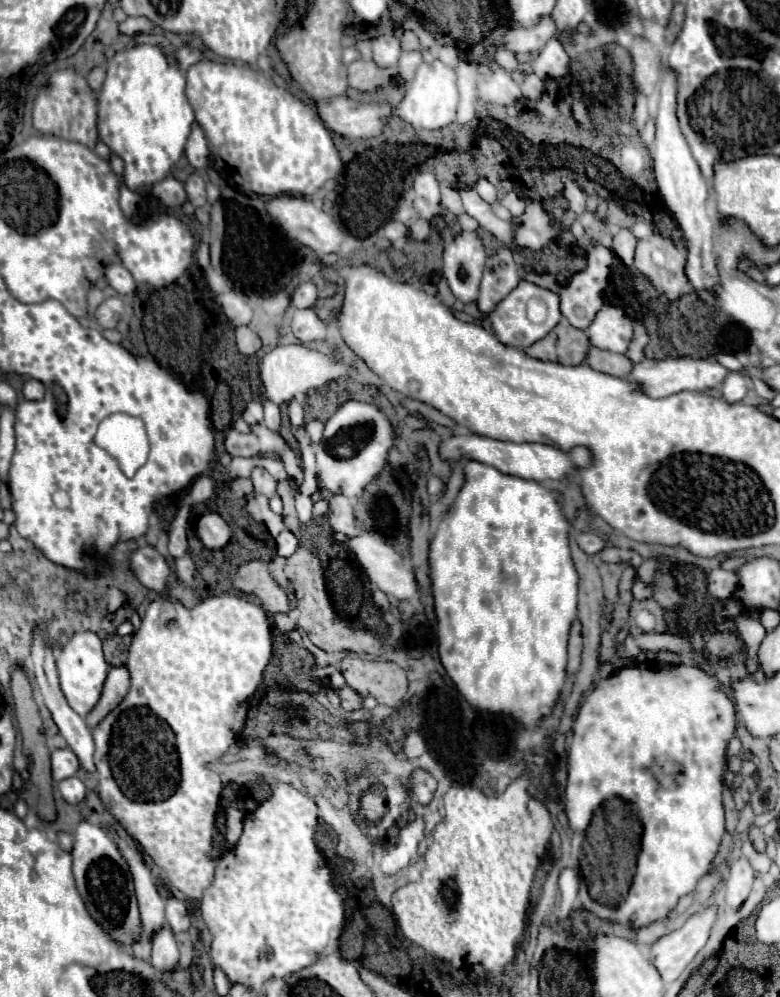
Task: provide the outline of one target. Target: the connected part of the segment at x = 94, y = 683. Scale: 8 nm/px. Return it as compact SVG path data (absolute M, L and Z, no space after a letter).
M90 631L88 633L74 633L70 637L70 641L60 649L60 653L56 657L56 665L58 665L60 687L62 687L62 693L68 701L68 705L80 717L86 717L94 709L94 705L98 703L104 679L108 675L108 663L104 661L102 641L98 639L96 633L90 633Z

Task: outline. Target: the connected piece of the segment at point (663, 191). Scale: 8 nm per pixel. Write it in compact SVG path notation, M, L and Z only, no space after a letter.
M664 69L662 89L660 89L660 111L658 111L658 123L656 123L656 141L650 149L654 177L658 183L658 191L664 199L664 205L672 215L676 215L676 223L680 223L680 231L684 231L684 247L686 247L686 265L684 273L688 277L688 283L694 287L698 295L702 293L716 293L720 285L720 275L716 267L716 255L714 255L714 223L708 217L708 211L704 207L706 193L708 193L708 181L702 177L698 163L694 161L690 147L680 133L678 119L676 119L676 75L672 69Z

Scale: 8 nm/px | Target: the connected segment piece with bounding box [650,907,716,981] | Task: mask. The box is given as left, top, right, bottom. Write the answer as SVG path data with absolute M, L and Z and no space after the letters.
M716 907L692 915L680 929L664 935L652 945L650 961L660 971L662 981L676 981L694 955L706 945L708 933L716 921Z

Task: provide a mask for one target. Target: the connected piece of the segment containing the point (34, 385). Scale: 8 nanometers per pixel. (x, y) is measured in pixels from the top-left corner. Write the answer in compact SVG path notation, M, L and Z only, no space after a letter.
M28 379L24 383L24 387L22 387L22 395L28 401L38 401L38 399L44 397L44 385L40 381L36 381L36 379Z

